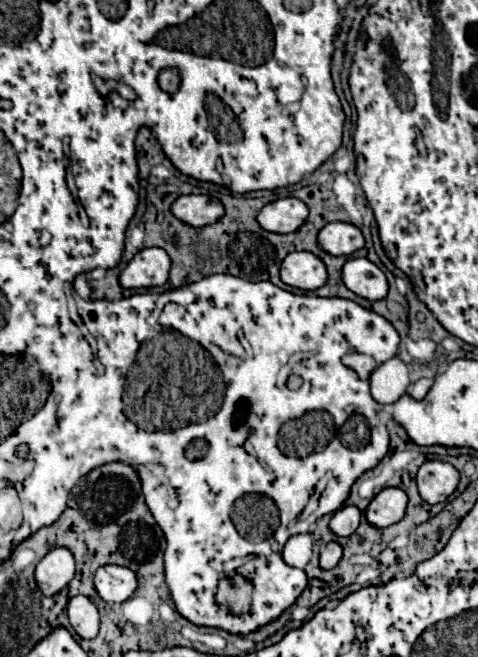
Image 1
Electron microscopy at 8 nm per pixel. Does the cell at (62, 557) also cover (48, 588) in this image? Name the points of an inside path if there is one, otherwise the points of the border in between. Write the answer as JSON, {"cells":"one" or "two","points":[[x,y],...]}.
{"cells":"one","points":[[64,575]]}

